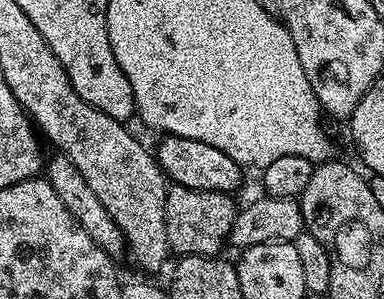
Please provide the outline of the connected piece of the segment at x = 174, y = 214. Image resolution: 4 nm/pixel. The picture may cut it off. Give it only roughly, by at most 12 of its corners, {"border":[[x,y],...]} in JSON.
{"border":[[172,185],[165,232],[175,256],[218,255],[234,197]]}

